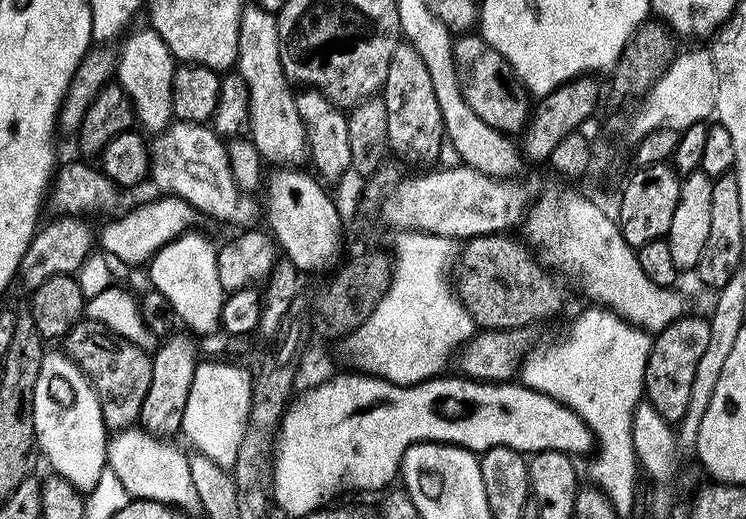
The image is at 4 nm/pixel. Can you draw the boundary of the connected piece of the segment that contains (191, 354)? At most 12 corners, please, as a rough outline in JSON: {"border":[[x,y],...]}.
{"border":[[187,333],[152,356],[138,420],[146,432],[181,431],[198,356]]}

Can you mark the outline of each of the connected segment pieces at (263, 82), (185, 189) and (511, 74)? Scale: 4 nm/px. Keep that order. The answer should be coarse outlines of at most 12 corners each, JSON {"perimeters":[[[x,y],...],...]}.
{"perimeters":[[[240,15],[235,71],[252,144],[272,166],[309,159],[276,16]],[[175,121],[150,144],[163,193],[248,228],[258,216],[227,145]],[[479,34],[453,39],[466,106],[523,133],[530,93]]]}

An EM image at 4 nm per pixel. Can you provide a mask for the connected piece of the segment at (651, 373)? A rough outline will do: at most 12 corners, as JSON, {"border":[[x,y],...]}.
{"border":[[710,319],[655,333],[643,395],[669,422],[690,406]]}

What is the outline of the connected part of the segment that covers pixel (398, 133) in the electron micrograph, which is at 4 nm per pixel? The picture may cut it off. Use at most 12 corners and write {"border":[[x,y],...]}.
{"border":[[407,42],[382,89],[389,149],[436,159],[446,140],[430,70]]}

